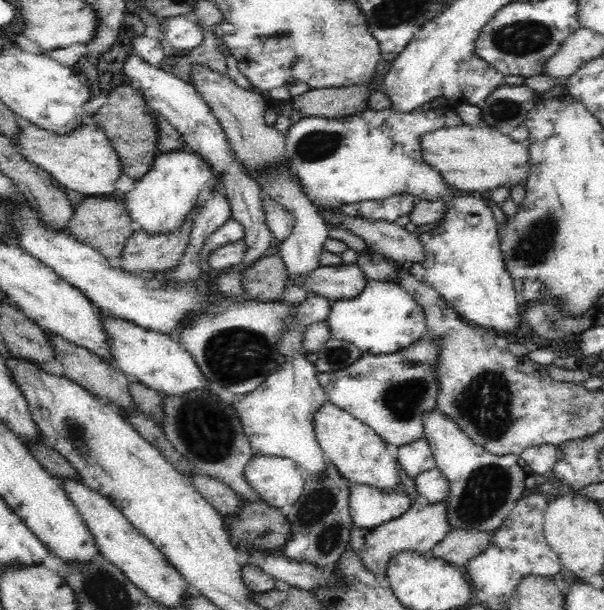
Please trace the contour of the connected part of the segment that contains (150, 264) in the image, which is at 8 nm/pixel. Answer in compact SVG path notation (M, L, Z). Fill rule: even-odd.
M205 193L198 198L197 208L195 208L195 210L189 215L187 222L184 226L182 226L181 230L176 233L152 237L136 229L133 232L133 236L126 240L122 254L115 261L117 266L121 267L128 273L133 273L134 275L139 275L146 279L152 279L160 277L161 275L174 273L181 266L182 258L184 258L187 249L189 248L192 222L194 222L194 218L196 218L198 210L200 210L200 207L204 204L203 197L205 197Z

